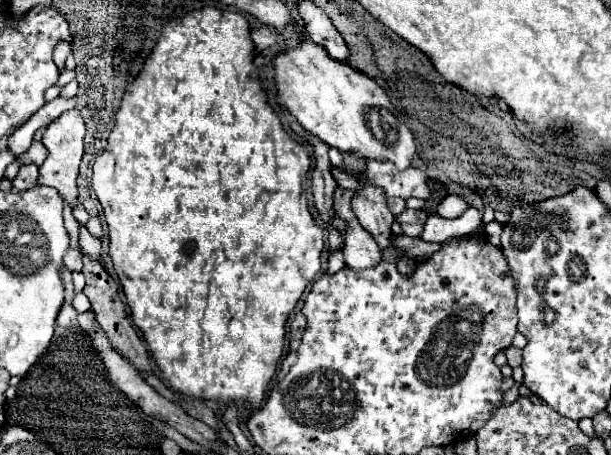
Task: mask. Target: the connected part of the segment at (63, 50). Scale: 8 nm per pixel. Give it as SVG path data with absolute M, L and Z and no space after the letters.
M60 42L60 46L56 46L54 50L54 62L60 70L64 70L64 62L66 62L66 56L72 52L72 46L68 46L66 42Z

